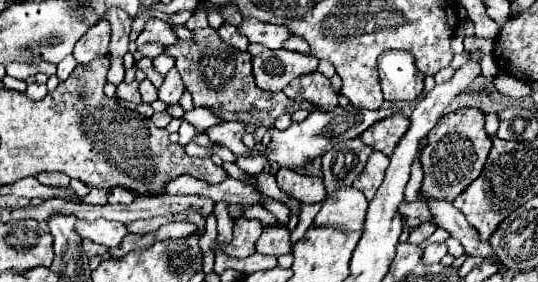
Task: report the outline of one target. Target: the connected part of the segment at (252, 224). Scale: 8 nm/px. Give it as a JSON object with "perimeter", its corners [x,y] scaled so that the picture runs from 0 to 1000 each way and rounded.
{"perimeter":[[[435,780],[435,851],[416,872],[416,894],[435,915],[457,915],[476,894],[476,851],[487,830],[487,801],[480,780]]]}

